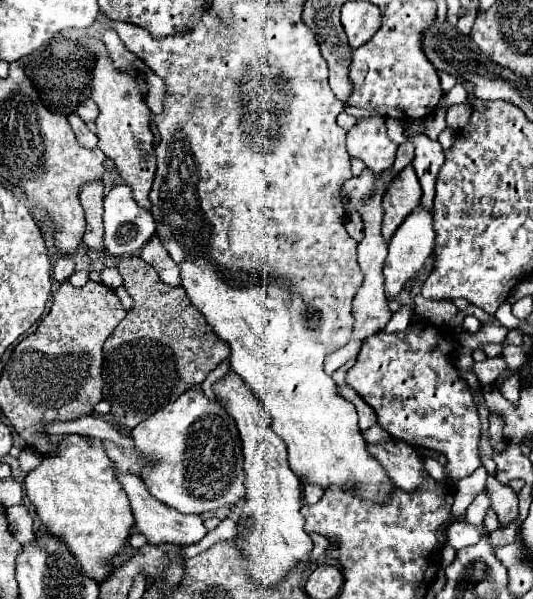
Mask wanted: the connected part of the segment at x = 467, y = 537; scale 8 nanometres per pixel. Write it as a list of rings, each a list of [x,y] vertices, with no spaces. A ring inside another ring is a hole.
[[[454,522],[446,530],[446,538],[448,538],[450,546],[454,546],[456,550],[460,550],[460,548],[476,544],[480,540],[482,532],[486,532],[486,528],[476,528],[472,524],[468,524],[468,522]]]

